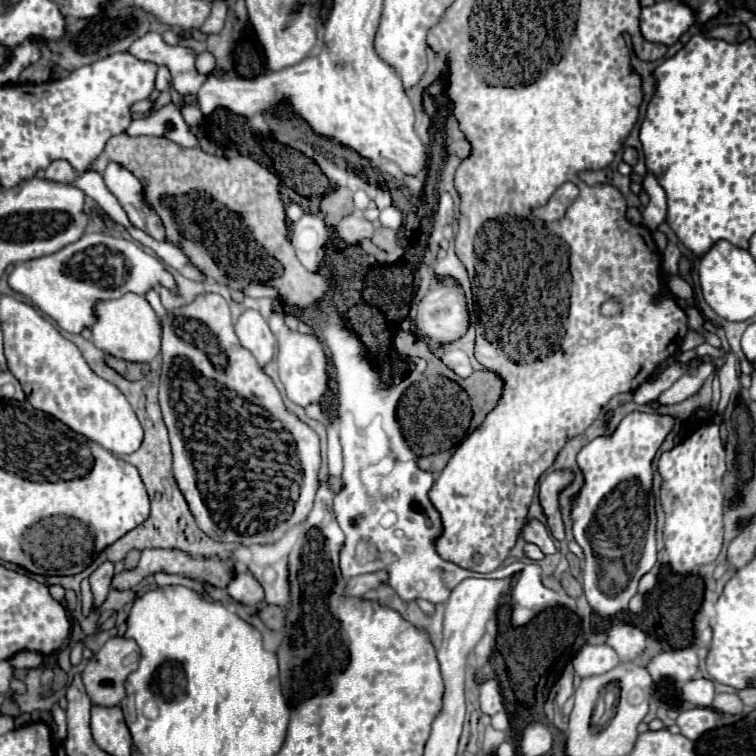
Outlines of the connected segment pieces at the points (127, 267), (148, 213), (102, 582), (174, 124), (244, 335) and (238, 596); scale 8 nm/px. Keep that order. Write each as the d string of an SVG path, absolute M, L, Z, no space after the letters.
M86 233L80 241L66 245L52 255L16 263L8 275L12 291L28 297L42 313L54 319L68 333L80 333L84 327L94 325L94 301L116 299L128 291L144 295L160 283L172 291L176 289L172 275L164 269L160 259L142 251L134 241L104 233Z
M108 163L102 177L104 177L108 191L120 201L132 227L142 229L156 241L168 241L164 223L160 219L160 215L146 201L140 179L136 179L128 169L124 169L118 163Z
M108 561L102 563L90 577L90 587L92 587L92 595L94 595L94 607L100 607L110 591L110 583L114 577L114 565L110 565Z
M180 97L180 103L168 103L152 113L148 113L146 117L132 121L130 127L126 129L126 133L132 137L136 137L136 135L162 135L182 147L198 147L200 141L196 139L196 135L192 135L188 131L186 123L184 123L184 117L180 111L182 105L188 105L186 97Z
M246 309L238 317L236 335L238 335L242 347L246 347L256 357L260 367L264 367L274 357L274 349L276 349L274 335L270 333L266 319L258 311Z
M234 571L226 591L232 599L236 599L240 603L248 603L254 607L262 605L262 587L254 579L254 575L248 571Z

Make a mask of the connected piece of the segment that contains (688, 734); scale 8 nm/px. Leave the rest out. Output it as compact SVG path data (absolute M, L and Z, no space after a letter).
M694 707L694 709L682 711L676 719L676 725L680 727L680 733L686 739L698 741L706 731L712 731L718 727L718 713L708 707Z

